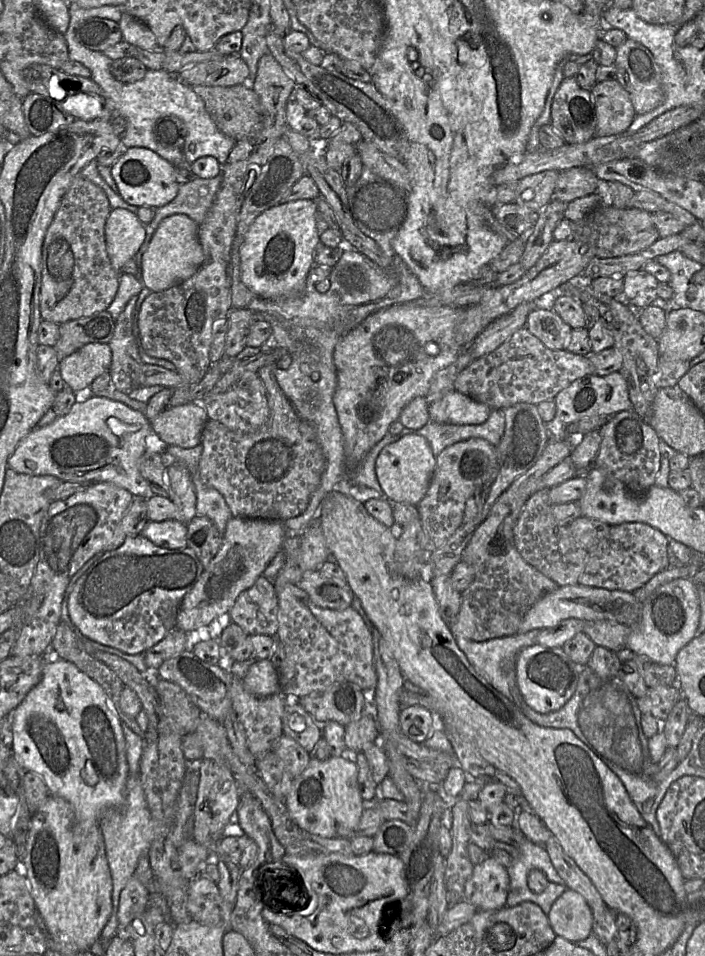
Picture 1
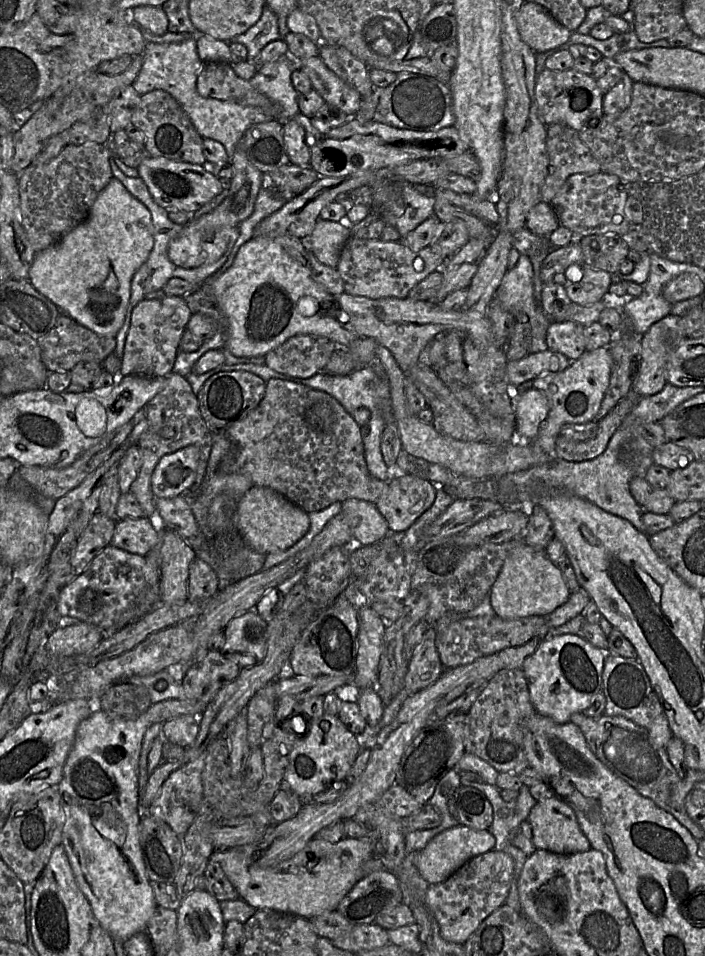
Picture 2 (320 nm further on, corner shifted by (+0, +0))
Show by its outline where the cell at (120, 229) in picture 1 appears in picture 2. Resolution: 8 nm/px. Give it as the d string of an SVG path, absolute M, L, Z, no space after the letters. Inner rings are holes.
M115 177L99 193L85 221L58 242L41 250L29 268L28 282L63 314L100 336L116 337L123 326L134 274L147 260L154 244L149 209Z

